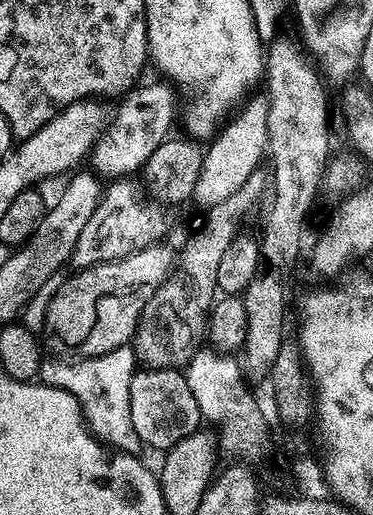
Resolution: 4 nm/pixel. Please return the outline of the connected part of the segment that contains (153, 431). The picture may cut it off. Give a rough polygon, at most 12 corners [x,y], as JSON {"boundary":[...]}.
{"boundary":[[139,367],[132,426],[165,450],[204,420],[178,368]]}

